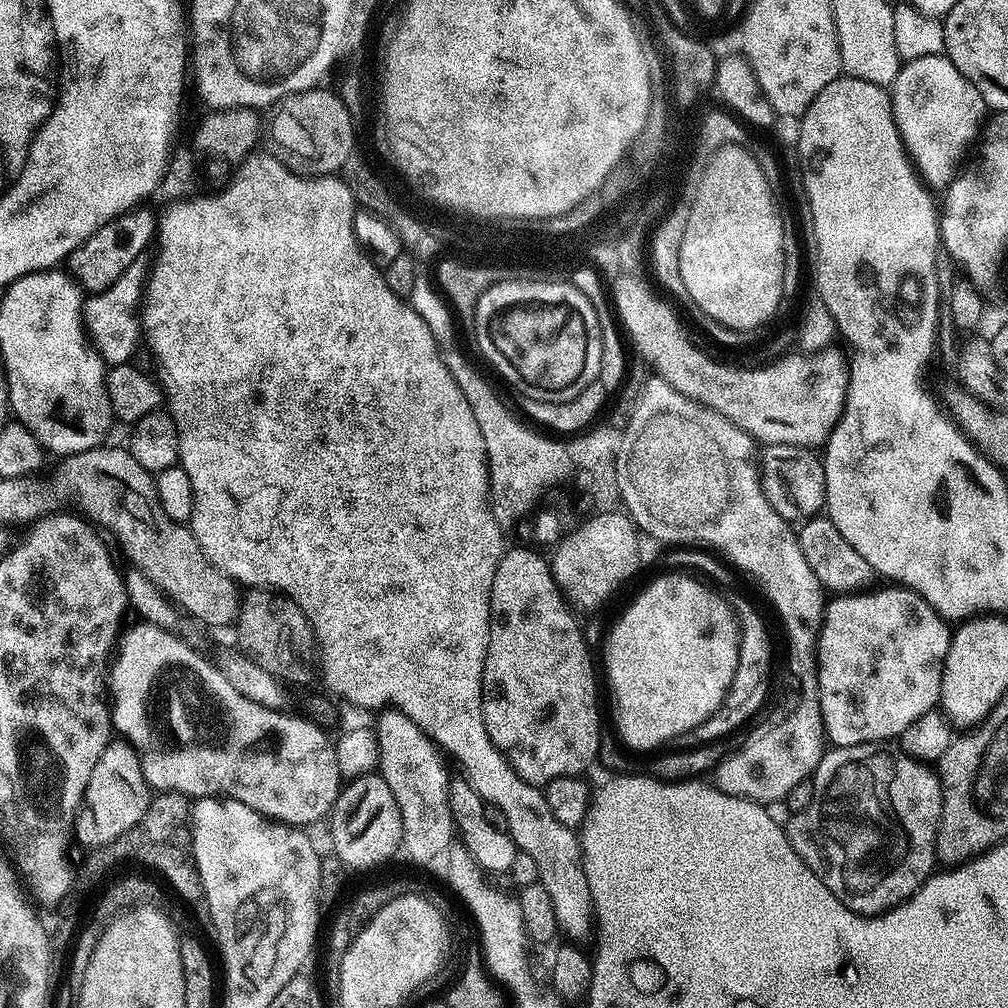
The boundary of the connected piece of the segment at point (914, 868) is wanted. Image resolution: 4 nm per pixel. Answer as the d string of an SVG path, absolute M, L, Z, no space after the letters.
M884 742L875 744L859 744L858 746L846 746L845 748L833 747L825 751L824 757L820 759L820 765L816 768L814 775L811 777L813 782L814 794L810 801L810 806L806 810L789 815L786 820L786 831L790 846L822 878L826 890L842 902L851 912L856 912L859 916L879 916L881 912L889 912L891 908L898 908L904 900L908 900L919 890L924 883L928 881L929 876L933 875L937 867L936 858L936 831L940 828L940 815L942 814L942 789L940 788L940 778L935 771L932 772L927 763L918 761L913 756L908 756L905 752L900 751L899 747L889 746Z

